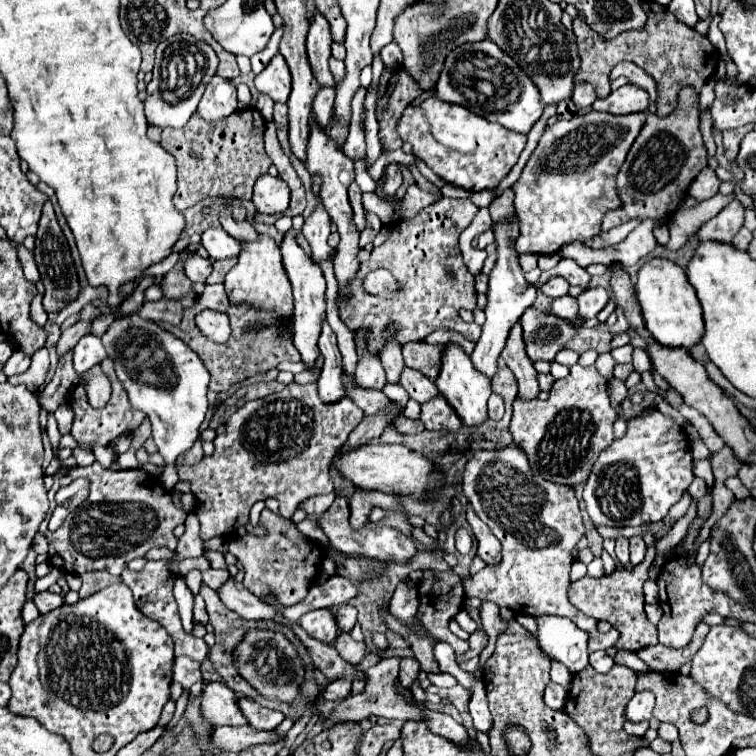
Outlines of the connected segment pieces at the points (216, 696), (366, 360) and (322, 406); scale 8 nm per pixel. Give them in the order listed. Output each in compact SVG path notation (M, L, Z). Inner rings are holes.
M205 683L201 695L201 717L211 725L245 725L235 693L223 683Z
M355 331L355 351L357 351L357 367L355 379L361 387L381 389L385 385L385 371L379 363L379 355L371 355L367 351L367 331Z
M289 383L281 393L267 395L263 399L255 399L245 403L227 419L227 433L217 435L215 451L211 457L205 457L195 465L177 465L177 473L181 481L189 481L193 495L197 499L197 517L201 521L201 539L207 541L217 535L235 533L241 525L249 521L249 509L255 501L275 497L279 501L279 513L285 519L291 519L295 509L309 497L331 493L333 481L329 477L329 463L345 441L347 435L359 425L363 419L363 411L347 397L339 399L339 403L323 403L317 393L315 383L299 385Z

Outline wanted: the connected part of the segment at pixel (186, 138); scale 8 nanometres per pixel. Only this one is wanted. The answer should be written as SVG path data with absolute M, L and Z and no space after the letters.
M239 109L231 113L227 119L207 123L197 113L189 119L189 123L181 129L163 129L161 133L161 145L175 157L177 161L177 191L173 195L173 205L177 211L185 211L187 207L193 207L205 197L239 197L239 199L251 199L253 183L259 175L267 173L271 161L263 149L263 131L265 121L257 109Z

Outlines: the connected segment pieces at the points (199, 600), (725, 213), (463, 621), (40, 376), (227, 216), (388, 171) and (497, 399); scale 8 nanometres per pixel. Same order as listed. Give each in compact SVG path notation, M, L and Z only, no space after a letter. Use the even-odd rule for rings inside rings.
M200 594L194 597L193 620L206 626L209 622L209 616L205 608L205 602Z
M735 199L731 201L719 215L703 223L697 231L699 241L723 241L731 243L737 231L743 227L743 217L745 217L745 207Z
M459 611L457 615L455 615L455 621L461 625L461 629L465 629L467 633L473 633L475 629L477 629L477 625L475 625L475 621L469 617L469 613L467 611Z
M41 347L41 351L35 351L35 355L31 357L31 367L21 375L9 377L7 381L12 385L18 383L26 385L30 391L35 391L44 383L49 368L49 351L47 351L47 347ZM39 355L45 359L39 359Z
M225 209L221 213L221 225L231 237L235 237L239 241L257 241L259 239L259 233L253 229L253 225L249 221L233 221L229 209Z
M391 163L385 167L385 173L383 173L383 193L385 195L393 195L397 191L397 187L401 185L403 177L401 177L401 171L399 171L399 165L397 163Z
M493 393L493 395L489 397L487 409L489 409L489 419L493 419L493 421L501 419L501 417L503 417L503 399L501 399L501 395Z

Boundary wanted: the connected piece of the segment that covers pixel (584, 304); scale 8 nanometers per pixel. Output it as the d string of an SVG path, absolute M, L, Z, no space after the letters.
M589 287L585 289L579 297L577 297L577 303L579 303L579 315L583 319L591 319L595 317L609 301L609 293L607 289L603 287Z

